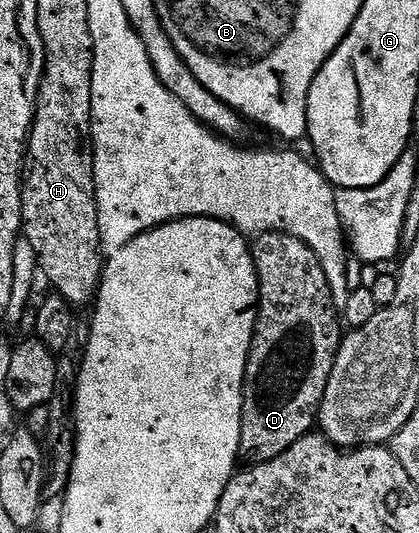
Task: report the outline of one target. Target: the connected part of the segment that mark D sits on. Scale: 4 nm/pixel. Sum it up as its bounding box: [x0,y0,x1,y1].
[240,231,343,465]

